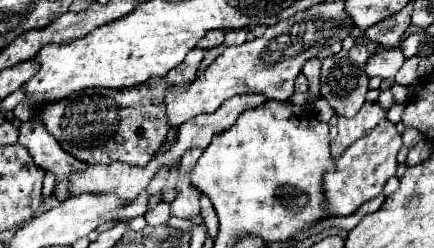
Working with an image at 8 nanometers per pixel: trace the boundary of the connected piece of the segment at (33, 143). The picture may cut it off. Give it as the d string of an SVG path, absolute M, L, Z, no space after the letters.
M29 120L29 122L21 124L19 142L29 150L31 158L35 160L37 166L41 166L43 170L51 170L55 174L55 178L57 178L55 194L59 198L65 198L65 194L67 194L67 186L63 186L63 178L67 178L73 170L87 168L83 162L79 162L77 158L67 154L55 142L55 138L45 130L45 126L41 126L41 122L37 122L37 120Z

